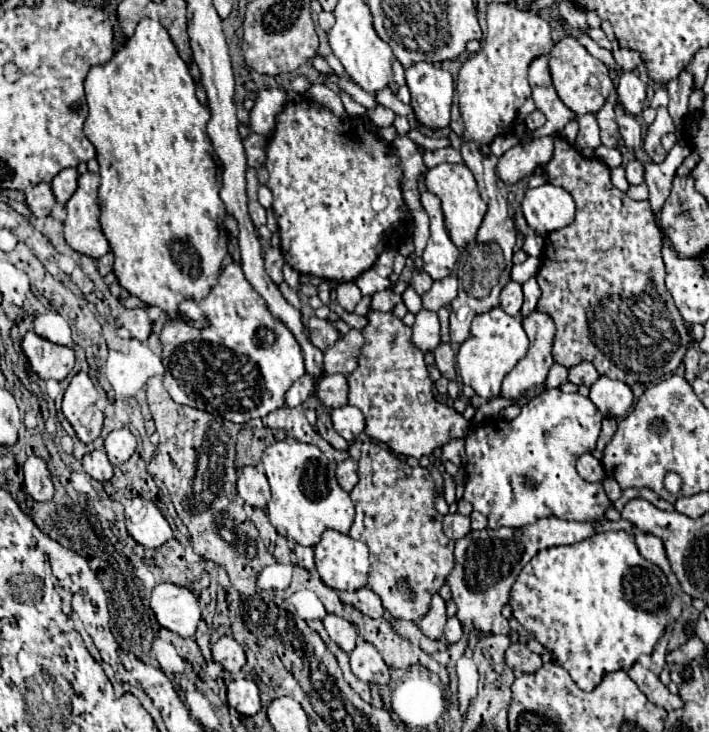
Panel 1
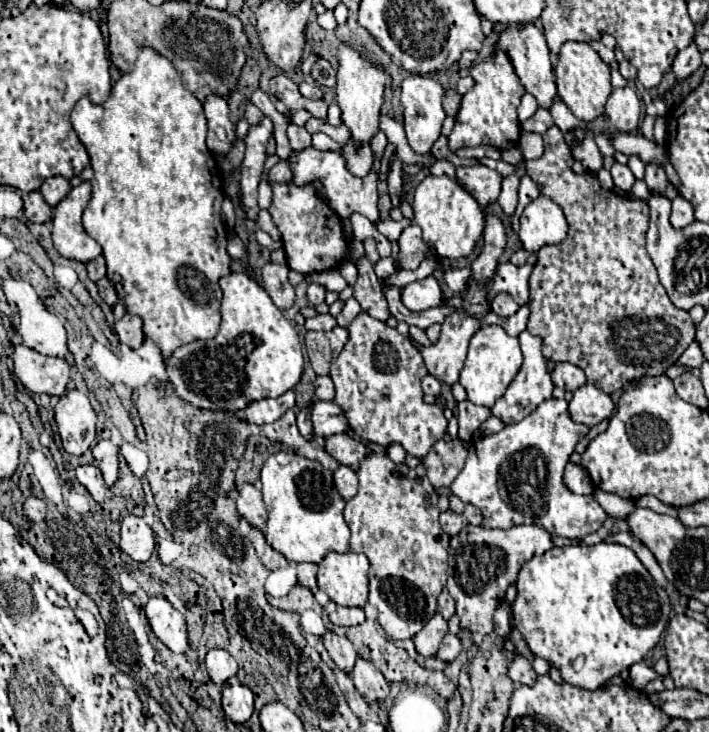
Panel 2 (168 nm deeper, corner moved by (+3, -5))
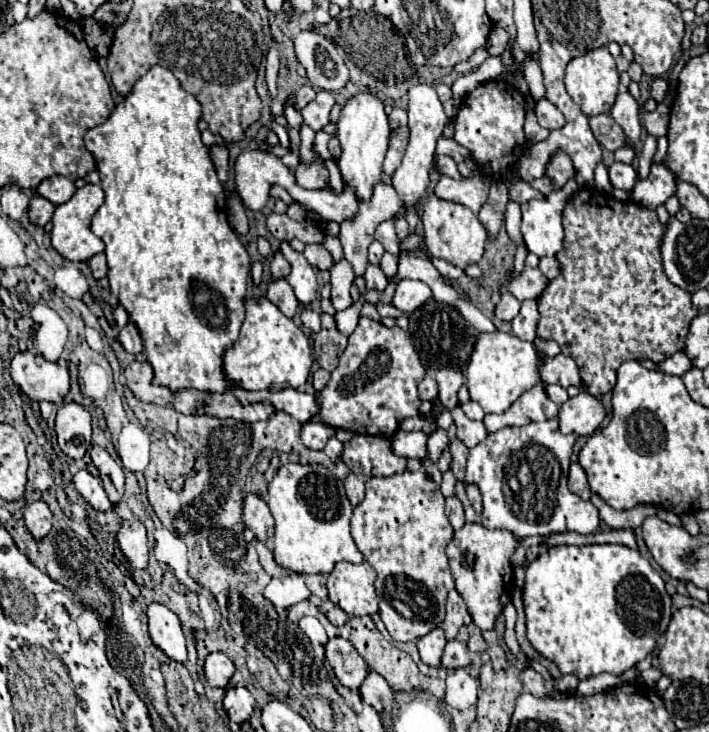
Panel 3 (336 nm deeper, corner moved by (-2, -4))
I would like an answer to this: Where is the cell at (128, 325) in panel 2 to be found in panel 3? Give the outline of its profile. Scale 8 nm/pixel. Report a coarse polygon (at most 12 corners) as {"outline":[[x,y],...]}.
{"outline":[[127,323],[119,341],[129,355],[143,351],[141,335],[133,323]]}

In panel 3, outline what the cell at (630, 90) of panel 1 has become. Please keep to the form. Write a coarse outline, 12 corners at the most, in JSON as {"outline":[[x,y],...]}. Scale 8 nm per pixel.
{"outline":[[621,87],[611,117],[625,133],[625,147],[641,135],[639,105]]}

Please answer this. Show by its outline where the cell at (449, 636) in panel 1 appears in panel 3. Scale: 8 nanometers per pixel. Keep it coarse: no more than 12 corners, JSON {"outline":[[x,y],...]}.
{"outline":[[465,643],[445,645],[441,667],[459,669],[471,663]]}

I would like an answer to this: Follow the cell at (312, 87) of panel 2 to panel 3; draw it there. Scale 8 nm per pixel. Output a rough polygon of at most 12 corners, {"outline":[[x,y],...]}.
{"outline":[[309,85],[295,93],[297,107],[303,109],[313,101],[315,89]]}

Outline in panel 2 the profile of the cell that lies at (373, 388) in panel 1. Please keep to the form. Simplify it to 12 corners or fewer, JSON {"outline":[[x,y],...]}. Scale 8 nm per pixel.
{"outline":[[358,314],[334,402],[368,442],[422,460],[444,438],[422,354]]}

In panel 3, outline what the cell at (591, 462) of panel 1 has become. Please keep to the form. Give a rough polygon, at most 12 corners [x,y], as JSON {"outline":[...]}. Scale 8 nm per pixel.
{"outline":[[571,463],[569,489],[589,501],[591,489],[579,463]]}

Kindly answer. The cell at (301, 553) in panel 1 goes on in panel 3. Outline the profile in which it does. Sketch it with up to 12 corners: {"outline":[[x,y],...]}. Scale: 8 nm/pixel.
{"outline":[[305,575],[315,597],[327,597],[327,575]]}

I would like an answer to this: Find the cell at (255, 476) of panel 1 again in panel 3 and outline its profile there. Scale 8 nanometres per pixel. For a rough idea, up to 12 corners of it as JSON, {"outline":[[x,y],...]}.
{"outline":[[259,495],[245,497],[243,521],[263,543],[275,527]]}

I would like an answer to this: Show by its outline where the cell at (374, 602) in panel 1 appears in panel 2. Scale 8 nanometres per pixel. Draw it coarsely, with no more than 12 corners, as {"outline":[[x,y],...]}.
{"outline":[[328,602],[324,610],[338,626],[366,620],[364,608],[346,608]]}

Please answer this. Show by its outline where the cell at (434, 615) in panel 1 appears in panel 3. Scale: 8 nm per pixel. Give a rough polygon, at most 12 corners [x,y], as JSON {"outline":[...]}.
{"outline":[[437,627],[417,641],[421,661],[439,667],[445,635]]}

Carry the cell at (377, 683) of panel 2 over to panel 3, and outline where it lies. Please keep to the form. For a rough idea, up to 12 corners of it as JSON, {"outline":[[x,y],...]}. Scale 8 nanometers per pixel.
{"outline":[[371,671],[361,685],[363,703],[377,713],[393,709],[393,691]]}

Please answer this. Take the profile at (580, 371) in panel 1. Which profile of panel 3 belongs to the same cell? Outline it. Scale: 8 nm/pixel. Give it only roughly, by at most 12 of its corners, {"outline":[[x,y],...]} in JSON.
{"outline":[[567,355],[539,359],[543,383],[581,385],[579,369]]}

